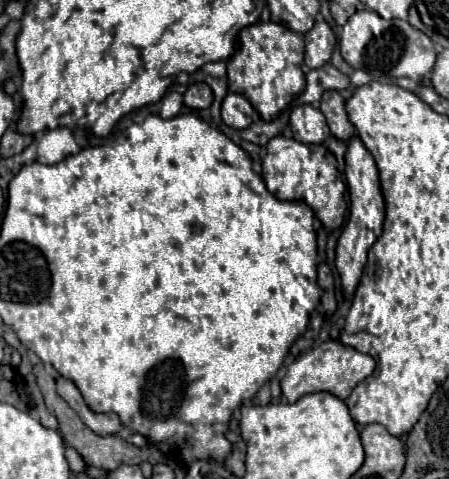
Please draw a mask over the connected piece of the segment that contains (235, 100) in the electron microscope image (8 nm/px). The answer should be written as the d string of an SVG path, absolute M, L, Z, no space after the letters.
M230 92L224 102L222 102L222 120L226 126L232 128L248 128L252 122L256 122L260 118L260 114L252 108L252 104L242 96L242 94L234 94Z

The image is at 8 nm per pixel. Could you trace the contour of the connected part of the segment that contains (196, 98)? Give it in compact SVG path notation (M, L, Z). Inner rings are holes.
M192 84L184 92L184 104L194 110L208 108L212 104L212 90L206 84Z

